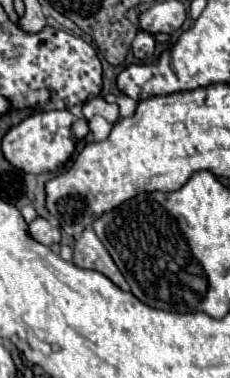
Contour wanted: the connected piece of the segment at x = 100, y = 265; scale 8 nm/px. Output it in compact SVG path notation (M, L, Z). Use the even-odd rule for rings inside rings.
M86 227L82 237L74 243L74 259L72 261L74 261L74 265L78 265L82 269L94 269L94 271L106 275L122 291L130 289L128 283L124 281L122 273L114 265L110 253L102 245L102 241L96 237L92 227Z

